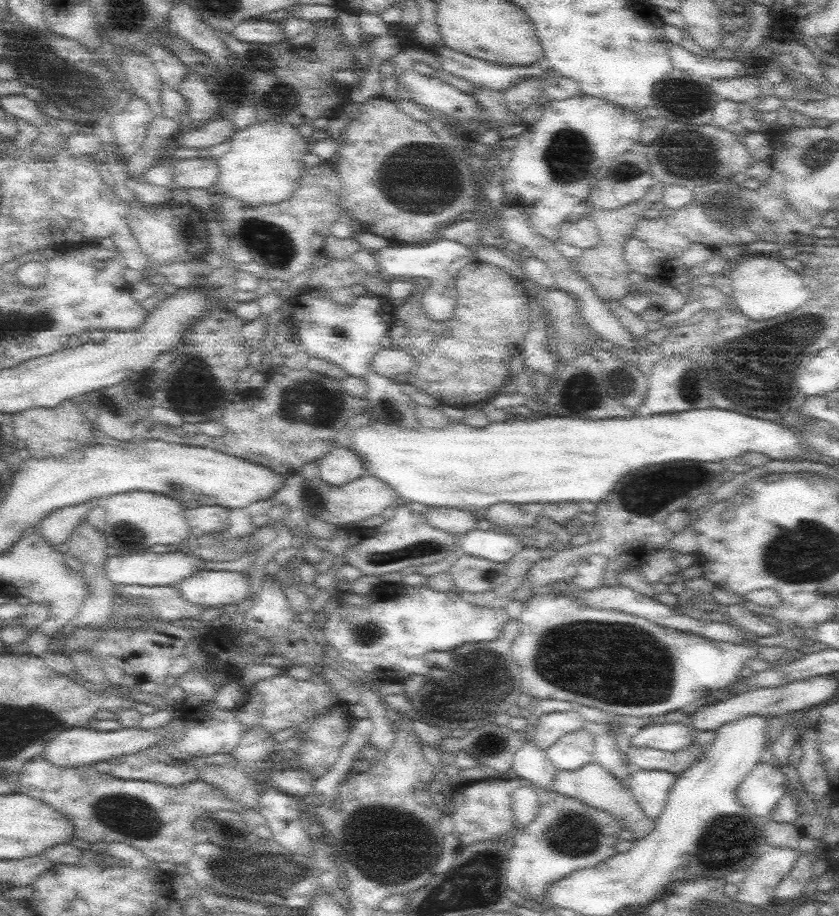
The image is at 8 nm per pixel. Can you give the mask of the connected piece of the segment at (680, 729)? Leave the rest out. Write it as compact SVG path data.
M678 722L645 726L634 733L630 739L630 746L679 752L693 744L695 735L696 729L692 725Z

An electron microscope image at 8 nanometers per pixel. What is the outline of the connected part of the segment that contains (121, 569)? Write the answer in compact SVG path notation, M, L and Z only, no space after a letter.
M148 550L126 556L112 556L104 563L104 570L115 586L168 587L180 584L186 577L202 571L205 564L206 561L198 560L194 554L186 554L186 552L155 553Z

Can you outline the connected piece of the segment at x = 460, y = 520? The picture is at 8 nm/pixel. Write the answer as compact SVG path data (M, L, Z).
M430 508L422 512L426 523L449 534L468 534L476 528L476 518L472 512L458 508Z

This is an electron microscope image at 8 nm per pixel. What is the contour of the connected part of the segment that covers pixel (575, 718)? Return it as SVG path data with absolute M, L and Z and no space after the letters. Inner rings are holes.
M576 710L552 712L546 716L539 716L534 719L538 724L533 727L530 733L541 748L547 750L558 742L564 734L574 732L584 727L584 718Z

